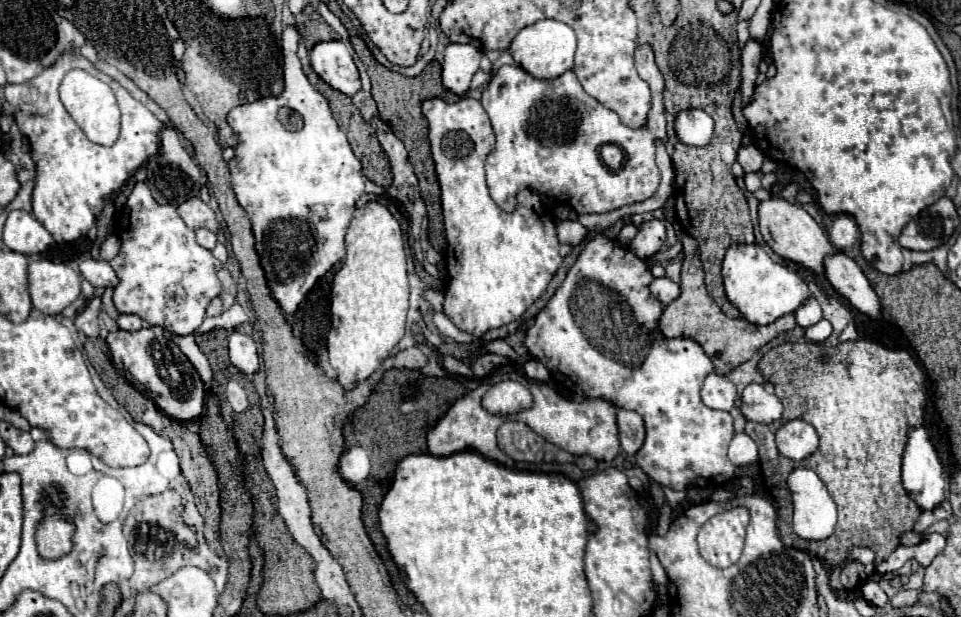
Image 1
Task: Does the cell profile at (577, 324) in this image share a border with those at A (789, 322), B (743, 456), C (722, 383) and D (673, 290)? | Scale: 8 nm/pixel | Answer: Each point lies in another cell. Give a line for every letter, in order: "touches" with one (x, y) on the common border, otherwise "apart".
A: touches (684, 337)
B: touches (727, 451)
C: touches (703, 401)
D: touches (654, 295)

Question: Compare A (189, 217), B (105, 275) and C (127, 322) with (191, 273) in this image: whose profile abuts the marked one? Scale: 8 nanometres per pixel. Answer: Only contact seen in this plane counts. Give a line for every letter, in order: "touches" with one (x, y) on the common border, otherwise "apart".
A: touches (183, 220)
B: touches (116, 274)
C: touches (136, 314)

